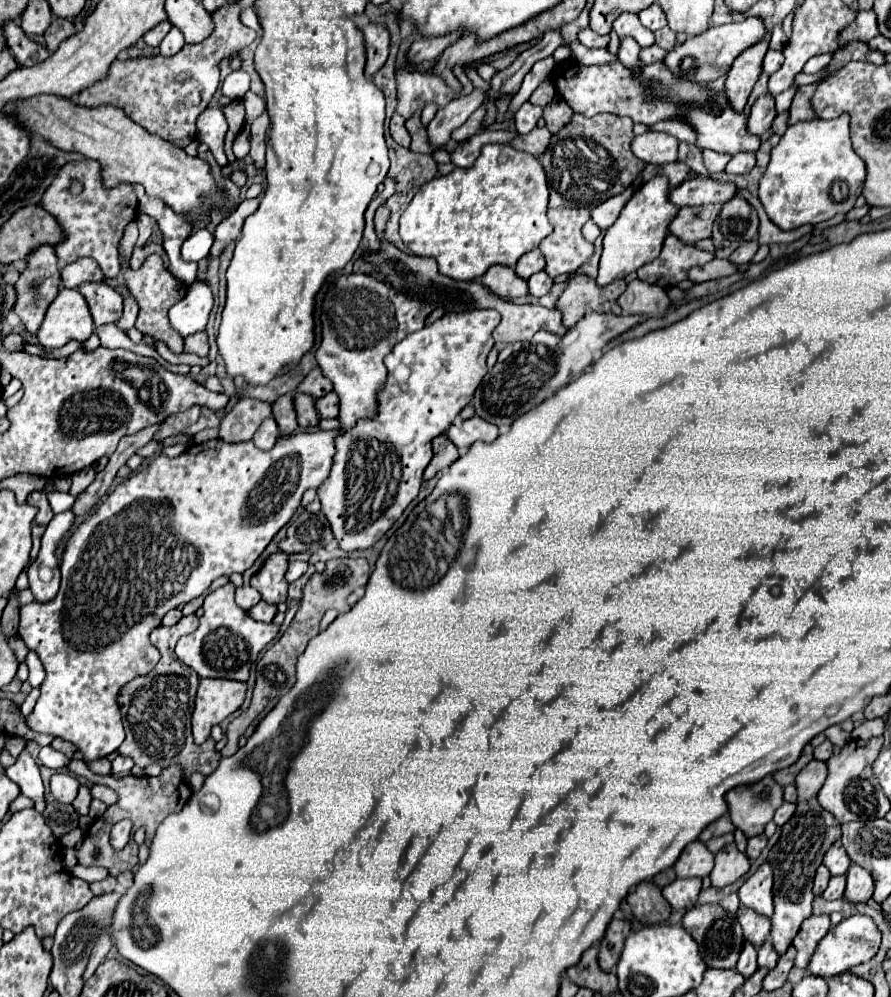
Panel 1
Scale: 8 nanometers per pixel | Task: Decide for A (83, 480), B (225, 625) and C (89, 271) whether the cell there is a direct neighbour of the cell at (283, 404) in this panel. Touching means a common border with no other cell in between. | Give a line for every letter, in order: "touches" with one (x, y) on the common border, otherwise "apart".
A: apart
B: apart
C: apart

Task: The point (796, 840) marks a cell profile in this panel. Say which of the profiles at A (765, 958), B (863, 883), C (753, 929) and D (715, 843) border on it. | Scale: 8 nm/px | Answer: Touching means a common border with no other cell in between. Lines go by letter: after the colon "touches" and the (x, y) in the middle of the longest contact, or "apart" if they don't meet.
A: touches (773, 947)
B: apart
C: touches (770, 927)
D: apart

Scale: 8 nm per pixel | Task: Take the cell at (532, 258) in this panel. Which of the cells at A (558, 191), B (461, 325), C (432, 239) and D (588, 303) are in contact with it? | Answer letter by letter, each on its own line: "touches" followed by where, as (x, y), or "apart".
A: apart
B: apart
C: touches (524, 254)
D: apart

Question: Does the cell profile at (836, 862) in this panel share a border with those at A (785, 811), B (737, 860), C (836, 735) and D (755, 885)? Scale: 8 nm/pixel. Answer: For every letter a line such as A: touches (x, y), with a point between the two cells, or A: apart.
A: apart
B: apart
C: apart
D: apart

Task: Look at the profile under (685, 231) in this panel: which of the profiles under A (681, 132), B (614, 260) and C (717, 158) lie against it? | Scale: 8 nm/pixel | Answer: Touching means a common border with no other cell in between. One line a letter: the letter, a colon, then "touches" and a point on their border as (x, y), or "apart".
A: apart
B: touches (673, 220)
C: apart

